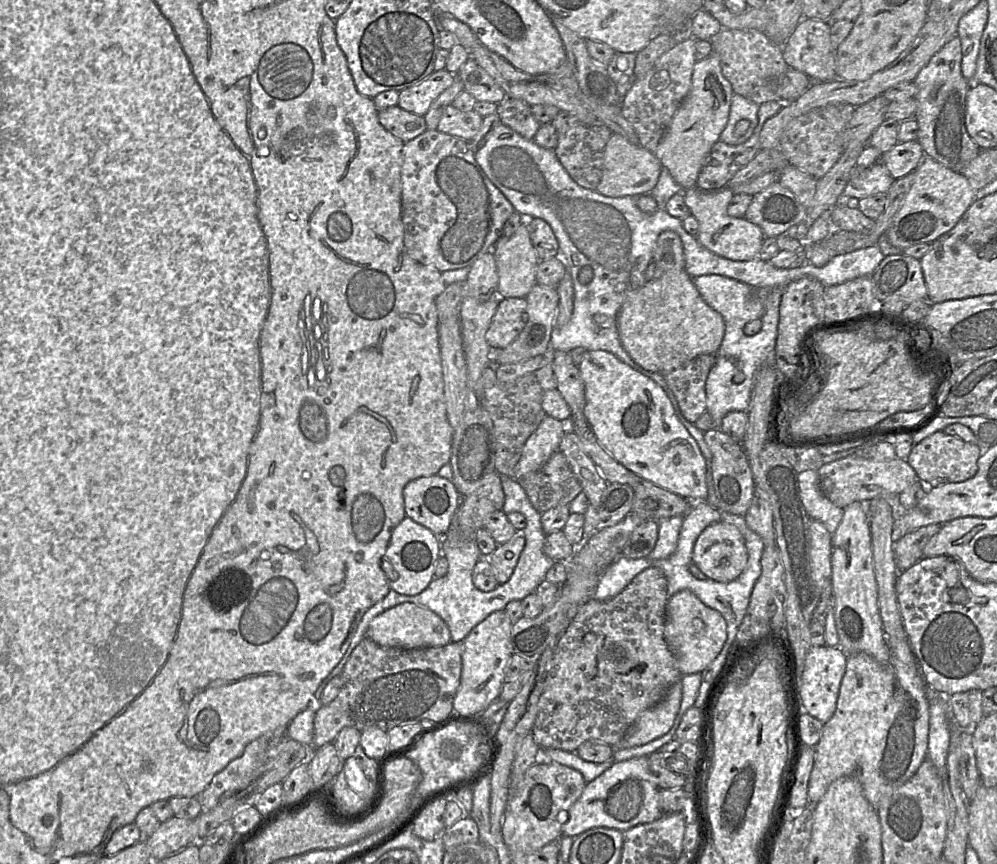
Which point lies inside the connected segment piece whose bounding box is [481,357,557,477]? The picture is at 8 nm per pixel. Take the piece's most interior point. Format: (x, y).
(516, 410)

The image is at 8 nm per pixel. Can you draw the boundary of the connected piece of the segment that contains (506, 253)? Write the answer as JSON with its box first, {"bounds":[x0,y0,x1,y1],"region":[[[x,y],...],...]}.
{"bounds":[493,220,540,298],"region":[[[527,220],[510,238],[500,238],[493,248],[500,298],[526,298],[536,284],[540,262],[531,242]]]}

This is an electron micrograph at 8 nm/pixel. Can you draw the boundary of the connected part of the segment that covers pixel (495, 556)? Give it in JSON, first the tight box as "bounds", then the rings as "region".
{"bounds":[489,531,524,585],"region":[[[516,531],[511,540],[498,545],[495,551],[489,555],[489,562],[493,567],[499,585],[507,582],[512,576],[524,546],[523,531]]]}

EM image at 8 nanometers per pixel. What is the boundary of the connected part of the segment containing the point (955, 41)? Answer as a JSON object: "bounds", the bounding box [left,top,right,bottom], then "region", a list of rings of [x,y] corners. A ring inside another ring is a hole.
{"bounds":[914,36,981,173],"region":[[[955,36],[930,59],[914,80],[918,88],[915,115],[917,140],[926,156],[960,173],[981,150],[966,129],[966,99],[971,83],[962,75],[961,60],[961,41]]]}

